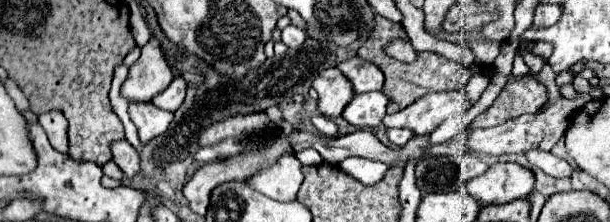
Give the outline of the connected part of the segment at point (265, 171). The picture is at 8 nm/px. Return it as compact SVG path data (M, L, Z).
M285 152L277 158L275 164L259 168L245 180L257 192L279 200L279 202L293 202L297 200L297 190L303 182L301 162L295 154Z

